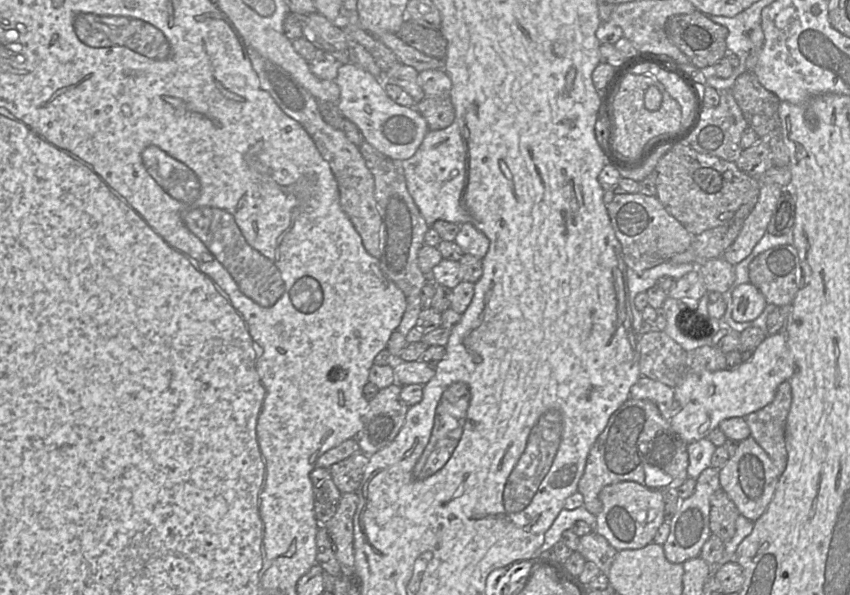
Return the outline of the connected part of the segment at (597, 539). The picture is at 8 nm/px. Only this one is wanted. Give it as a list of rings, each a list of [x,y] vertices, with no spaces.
[[[595,531],[579,537],[577,551],[586,561],[591,561],[608,576],[611,565],[618,551],[610,543]]]

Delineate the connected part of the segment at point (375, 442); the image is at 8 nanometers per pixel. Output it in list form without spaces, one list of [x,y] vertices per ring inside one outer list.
[[[401,385],[382,388],[368,402],[363,426],[357,433],[359,451],[373,455],[390,444],[401,430],[409,406],[400,397]]]

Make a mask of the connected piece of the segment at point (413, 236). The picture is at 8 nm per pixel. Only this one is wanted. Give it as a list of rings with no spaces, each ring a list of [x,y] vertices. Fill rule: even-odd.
[[[368,142],[359,147],[365,163],[374,178],[374,198],[381,217],[381,256],[378,259],[385,276],[390,279],[404,294],[406,309],[397,329],[392,333],[387,344],[390,354],[397,359],[400,352],[408,344],[406,335],[416,326],[422,310],[421,290],[426,279],[418,265],[418,252],[424,244],[424,236],[429,225],[421,215],[418,207],[408,192],[402,161],[395,161],[383,155]]]

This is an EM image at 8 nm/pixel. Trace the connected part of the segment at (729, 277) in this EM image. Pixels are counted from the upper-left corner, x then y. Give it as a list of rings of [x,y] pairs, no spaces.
[[[723,257],[698,264],[698,272],[708,292],[725,293],[735,280],[735,266]]]

